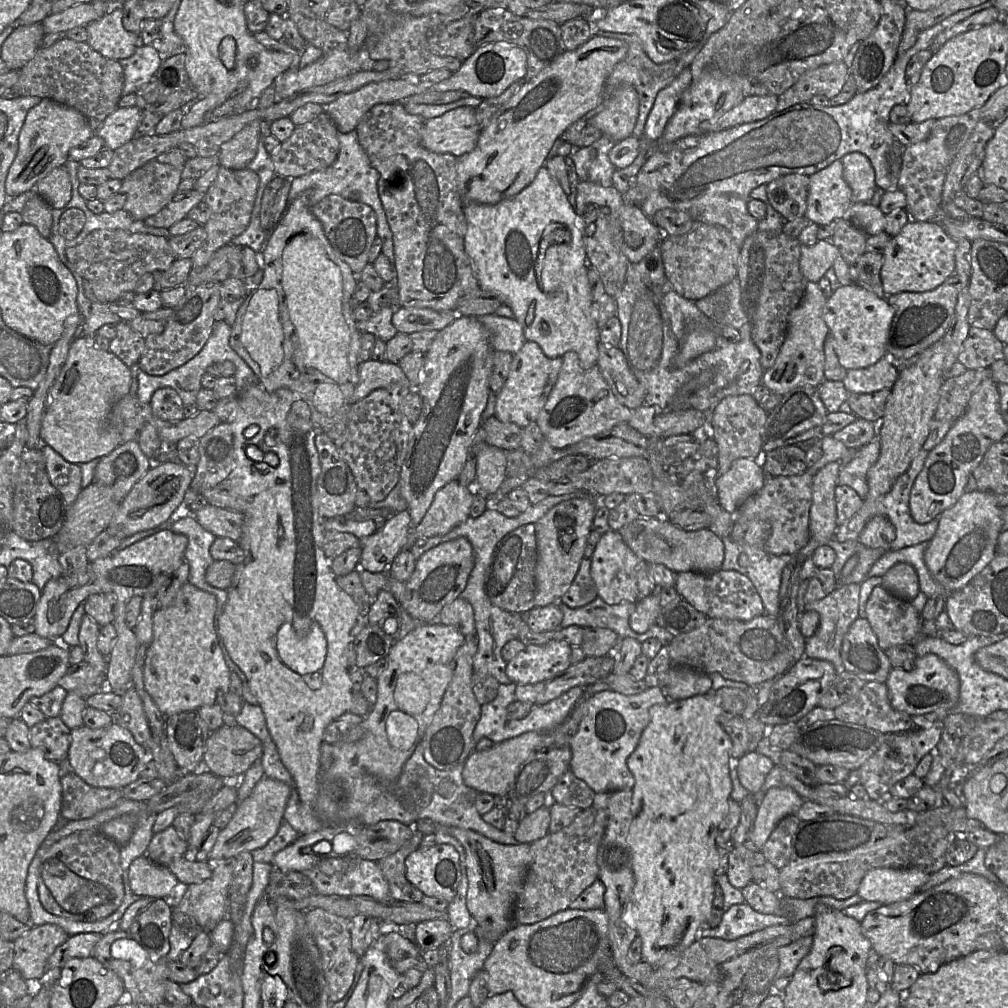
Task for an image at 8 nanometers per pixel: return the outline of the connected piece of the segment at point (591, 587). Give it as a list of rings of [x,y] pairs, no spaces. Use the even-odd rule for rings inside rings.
[[[583,558],[579,570],[560,601],[570,608],[580,608],[597,598],[597,589],[591,577],[591,559]]]

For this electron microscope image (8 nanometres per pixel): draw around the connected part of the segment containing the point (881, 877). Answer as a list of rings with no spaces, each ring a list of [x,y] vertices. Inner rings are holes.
[[[917,867],[872,869],[862,879],[857,895],[883,905],[900,902],[917,893],[931,875]]]

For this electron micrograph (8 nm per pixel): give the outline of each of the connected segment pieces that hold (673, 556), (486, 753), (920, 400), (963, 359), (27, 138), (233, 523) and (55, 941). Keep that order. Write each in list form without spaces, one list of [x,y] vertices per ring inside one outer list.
[[[642,518],[624,525],[618,530],[624,543],[647,564],[662,564],[676,573],[697,572],[708,574],[721,569],[724,561],[722,538],[709,528],[697,531],[685,531],[667,518]]]
[[[530,731],[514,738],[494,743],[488,749],[482,751],[474,750],[464,763],[462,770],[464,784],[478,792],[506,796],[509,785],[518,767],[537,746],[543,743],[549,733],[550,732]]]
[[[940,339],[913,360],[899,369],[898,378],[891,388],[885,405],[884,415],[878,424],[881,440],[880,456],[867,472],[868,494],[863,499],[859,511],[847,522],[837,527],[835,539],[838,542],[858,540],[867,522],[876,515],[884,515],[883,500],[896,479],[901,476],[916,457],[929,434],[929,424],[933,419],[939,401],[940,388],[944,382],[943,364],[945,348]]]
[[[970,326],[958,361],[967,369],[988,368],[1003,351],[1004,344],[991,330]]]
[[[42,99],[32,107],[25,118],[18,137],[18,152],[5,181],[8,198],[33,190],[36,183],[54,168],[63,166],[69,151],[89,139],[93,134],[86,117],[74,108],[50,99]]]
[[[206,505],[192,515],[205,530],[216,537],[230,538],[235,542],[241,538],[244,524],[244,516],[241,512]]]
[[[44,924],[34,926],[27,933],[14,941],[13,967],[22,978],[39,985],[39,979],[47,972],[47,961],[58,946],[63,944],[69,935],[59,926]]]

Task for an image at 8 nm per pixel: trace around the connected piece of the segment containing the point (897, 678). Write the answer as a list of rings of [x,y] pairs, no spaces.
[[[935,654],[917,657],[910,671],[905,671],[902,667],[892,668],[885,683],[892,707],[911,716],[949,710],[958,703],[960,695],[957,672]]]

